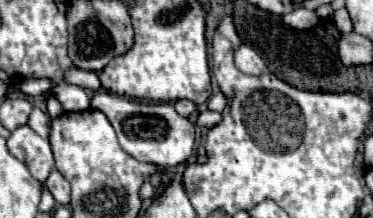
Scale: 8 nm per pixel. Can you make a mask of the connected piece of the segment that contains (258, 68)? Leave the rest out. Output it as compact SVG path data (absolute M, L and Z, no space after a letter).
M241 45L235 51L235 65L239 71L243 71L247 75L261 75L267 69L263 59L249 45Z

